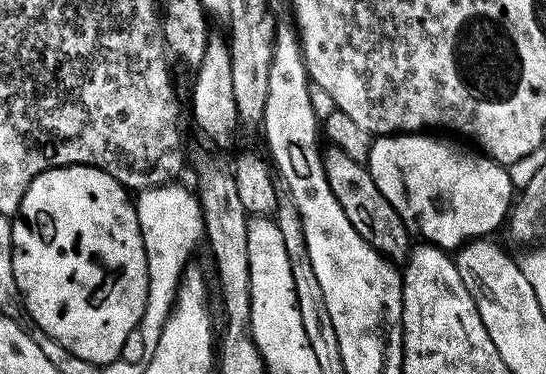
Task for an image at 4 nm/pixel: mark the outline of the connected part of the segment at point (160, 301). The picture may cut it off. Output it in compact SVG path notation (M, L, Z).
M179 184L152 186L141 191L136 198L138 223L144 240L144 252L148 264L148 300L144 308L140 335L146 350L152 352L160 340L162 326L174 307L174 296L182 280L182 272L191 261L190 253L204 238L202 228L202 204L193 189L185 190Z

